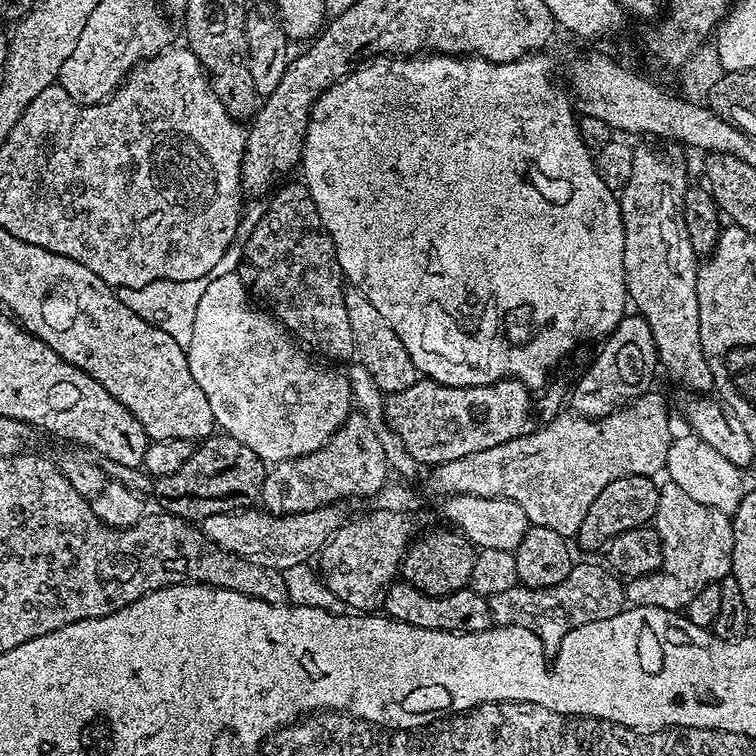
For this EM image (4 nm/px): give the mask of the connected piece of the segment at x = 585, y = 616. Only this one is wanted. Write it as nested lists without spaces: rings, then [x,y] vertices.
[[[577,563],[558,586],[549,588],[527,588],[517,583],[515,588],[502,590],[502,594],[488,597],[493,625],[501,628],[518,626],[530,630],[543,642],[545,649],[555,650],[560,647],[562,638],[578,626],[590,622],[609,620],[624,611],[626,607],[626,588],[621,577],[609,570],[603,563]]]

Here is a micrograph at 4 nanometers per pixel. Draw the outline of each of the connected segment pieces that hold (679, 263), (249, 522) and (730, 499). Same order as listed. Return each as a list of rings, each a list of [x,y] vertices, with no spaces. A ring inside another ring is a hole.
[[[633,147],[634,170],[630,170],[630,182],[620,193],[620,213],[624,227],[624,273],[628,299],[635,311],[643,316],[654,334],[656,354],[659,363],[668,371],[672,380],[677,380],[692,394],[708,394],[714,385],[706,354],[702,354],[702,338],[698,330],[698,290],[696,289],[696,270],[698,254],[688,237],[684,217],[684,164],[676,152],[668,148]]]
[[[344,502],[328,504],[325,508],[315,508],[313,512],[299,512],[293,516],[273,516],[271,512],[249,506],[234,512],[210,514],[210,518],[199,521],[198,527],[208,541],[222,550],[263,568],[277,568],[279,572],[284,572],[290,566],[298,566],[315,557],[318,552],[315,544],[323,545],[328,537],[334,535],[346,523],[347,512]]]
[[[695,434],[688,436],[677,435],[669,446],[668,462],[666,467],[667,479],[671,483],[682,486],[694,502],[702,502],[702,506],[710,506],[714,510],[722,510],[729,514],[738,510],[738,502],[742,502],[746,491],[744,485],[745,473],[734,466],[714,450],[706,442],[702,442]]]

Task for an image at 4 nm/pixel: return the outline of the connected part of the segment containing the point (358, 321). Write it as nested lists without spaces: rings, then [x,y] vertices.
[[[358,290],[344,293],[346,314],[350,314],[350,330],[354,330],[355,359],[366,370],[370,370],[370,378],[380,387],[380,391],[391,394],[398,390],[406,390],[406,386],[414,386],[418,378],[416,366],[410,354],[406,354],[406,346],[402,346],[402,338],[390,330],[390,322],[370,306],[370,302]]]

